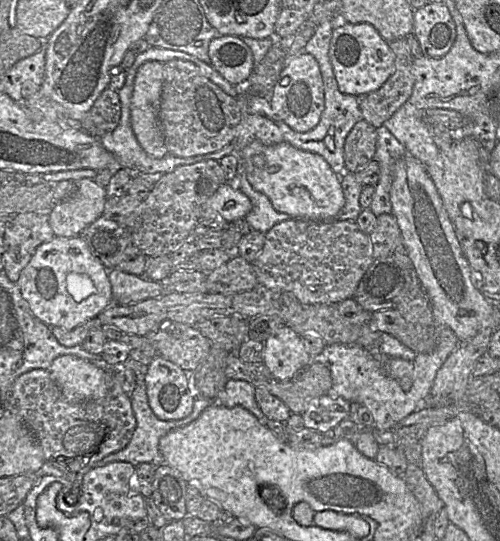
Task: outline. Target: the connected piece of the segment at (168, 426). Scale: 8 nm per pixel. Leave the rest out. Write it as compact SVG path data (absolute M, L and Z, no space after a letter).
M129 358L127 361L123 363L122 367L131 367L135 376L135 387L131 393L130 398L131 398L132 409L136 417L136 422L137 422L136 428L130 442L124 449L106 456L102 460L98 461L96 463L96 466L103 467L108 463L115 462L115 461L129 462L136 467L143 462L151 463L156 467L159 467L161 465L167 465L159 449L160 439L171 430L186 426L191 422L193 422L194 420L196 420L206 408L208 408L211 404L215 402L215 400L210 400L201 395L195 395L193 411L188 417L180 420L166 420L166 421L160 420L154 414L148 402L147 388L145 384L147 366Z

